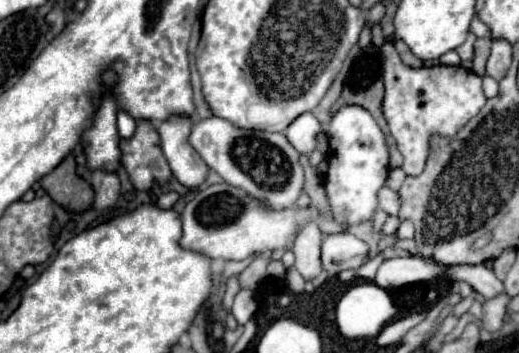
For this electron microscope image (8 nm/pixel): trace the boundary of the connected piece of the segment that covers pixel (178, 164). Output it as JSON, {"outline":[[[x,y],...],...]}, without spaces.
{"outline":[[[169,118],[169,122],[163,122],[159,126],[161,136],[161,148],[163,154],[171,166],[173,176],[185,186],[185,188],[199,188],[207,174],[209,166],[203,162],[203,158],[189,146],[189,130],[191,130],[189,118]]]}

